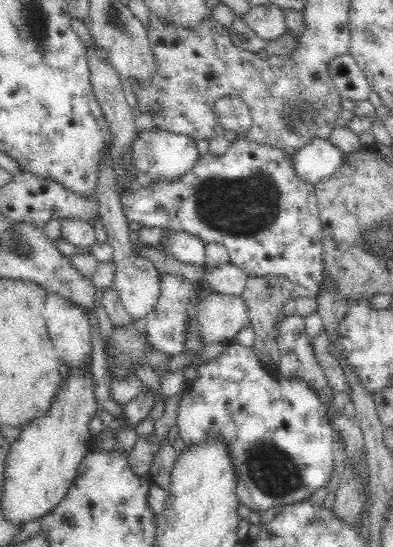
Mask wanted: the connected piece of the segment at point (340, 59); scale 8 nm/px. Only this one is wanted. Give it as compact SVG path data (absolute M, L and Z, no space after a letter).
M350 51L331 57L327 61L327 72L344 101L352 99L352 102L355 102L368 99L371 87L367 76Z

